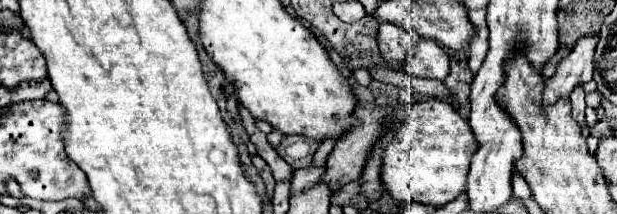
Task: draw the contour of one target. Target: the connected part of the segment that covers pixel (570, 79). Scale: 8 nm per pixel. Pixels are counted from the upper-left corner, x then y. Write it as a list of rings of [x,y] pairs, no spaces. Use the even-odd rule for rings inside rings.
[[[599,33],[583,35],[577,39],[569,55],[557,65],[555,75],[545,81],[547,85],[543,93],[543,105],[551,105],[559,97],[569,95],[577,83],[587,83],[593,79],[593,53],[597,41]]]

